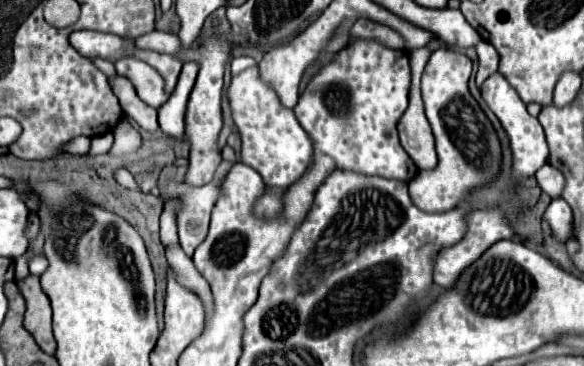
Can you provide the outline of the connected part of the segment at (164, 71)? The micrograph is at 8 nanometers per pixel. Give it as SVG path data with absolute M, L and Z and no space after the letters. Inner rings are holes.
M135 47L131 51L131 55L145 61L145 63L149 63L153 69L159 71L159 75L165 81L165 91L167 93L175 87L177 77L179 77L183 66L183 61L177 55L171 57L171 55L155 53L155 51L141 51L141 49L135 49Z

